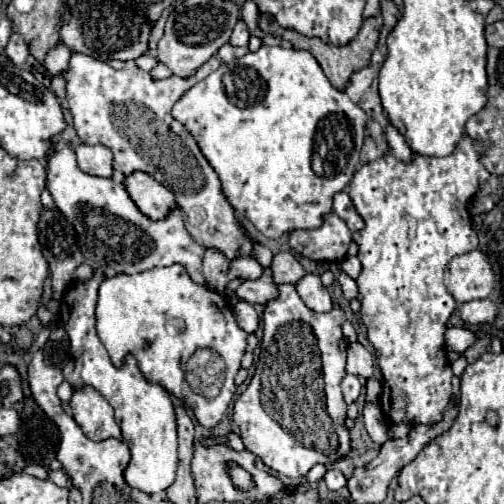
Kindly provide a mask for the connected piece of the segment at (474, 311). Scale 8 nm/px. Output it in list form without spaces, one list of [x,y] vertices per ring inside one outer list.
[[[482,298],[482,300],[472,300],[466,304],[460,304],[460,318],[464,320],[464,324],[484,324],[484,322],[492,322],[494,316],[498,314],[496,304],[490,298]]]

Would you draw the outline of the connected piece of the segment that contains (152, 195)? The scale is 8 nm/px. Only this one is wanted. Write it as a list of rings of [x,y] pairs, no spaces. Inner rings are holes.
[[[132,172],[124,178],[122,184],[134,204],[140,208],[140,212],[152,220],[164,218],[168,210],[176,206],[172,192],[146,172]]]

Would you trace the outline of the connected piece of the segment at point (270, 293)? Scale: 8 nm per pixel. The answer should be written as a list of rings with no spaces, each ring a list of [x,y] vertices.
[[[264,268],[262,276],[256,280],[246,280],[236,294],[250,302],[250,304],[268,304],[268,300],[274,300],[278,296],[278,284],[272,280],[272,270]]]

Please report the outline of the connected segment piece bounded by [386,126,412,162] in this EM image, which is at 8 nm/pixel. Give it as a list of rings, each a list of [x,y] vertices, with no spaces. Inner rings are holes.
[[[388,126],[386,138],[388,138],[388,144],[390,144],[392,154],[394,154],[398,160],[412,162],[412,150],[406,146],[406,140],[400,136],[400,132],[398,132],[394,126]]]

